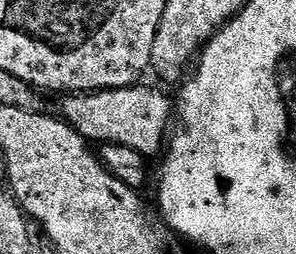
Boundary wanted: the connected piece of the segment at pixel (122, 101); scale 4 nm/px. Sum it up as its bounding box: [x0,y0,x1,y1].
[63,84,174,156]

